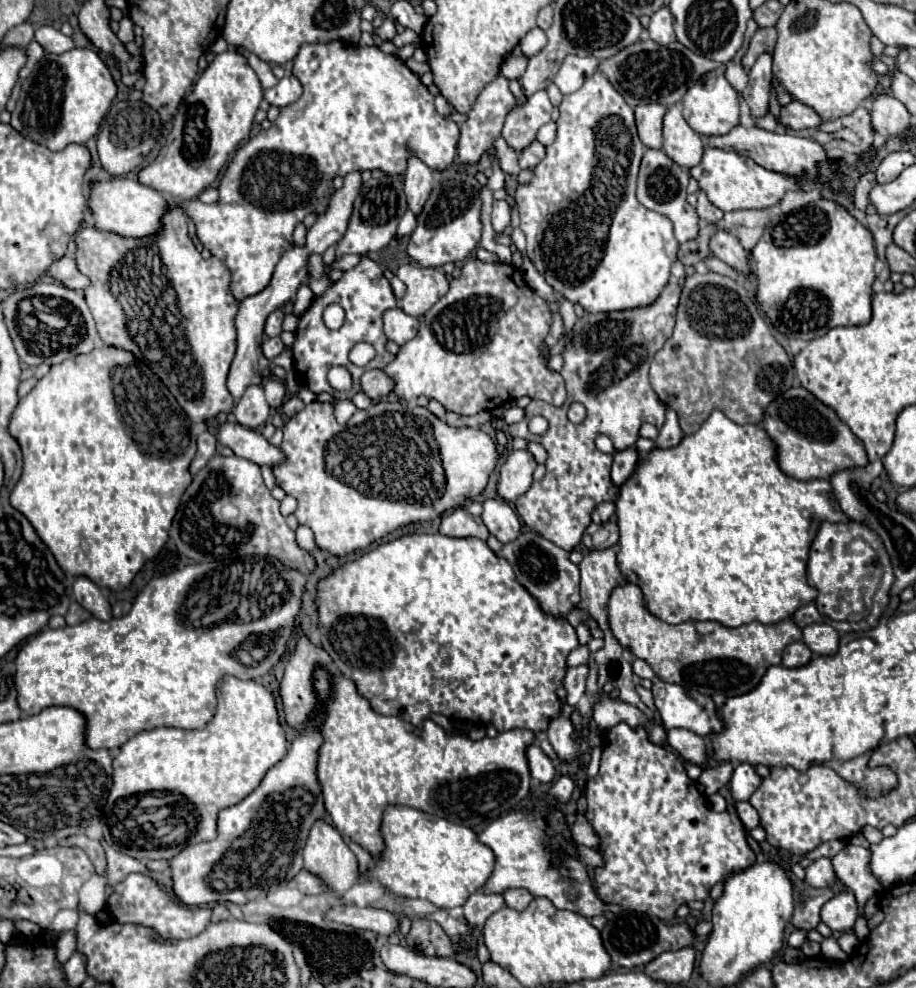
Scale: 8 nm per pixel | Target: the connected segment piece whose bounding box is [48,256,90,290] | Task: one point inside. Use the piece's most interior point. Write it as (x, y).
(65, 270)

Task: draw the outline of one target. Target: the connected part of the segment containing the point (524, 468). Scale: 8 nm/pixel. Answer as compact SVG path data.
M514 450L508 456L506 464L500 468L498 494L504 500L514 502L530 488L534 468L536 468L536 460L528 450Z

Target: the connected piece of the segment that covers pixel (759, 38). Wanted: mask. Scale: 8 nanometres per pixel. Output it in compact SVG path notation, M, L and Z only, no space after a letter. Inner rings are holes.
M770 26L770 28L758 28L754 32L754 36L750 38L750 44L748 44L746 54L742 56L744 70L750 70L760 54L764 54L764 52L772 54L774 44L776 44L776 28L774 26Z

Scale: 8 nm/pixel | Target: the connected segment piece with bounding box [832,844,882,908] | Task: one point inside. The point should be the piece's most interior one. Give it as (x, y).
(851, 865)

